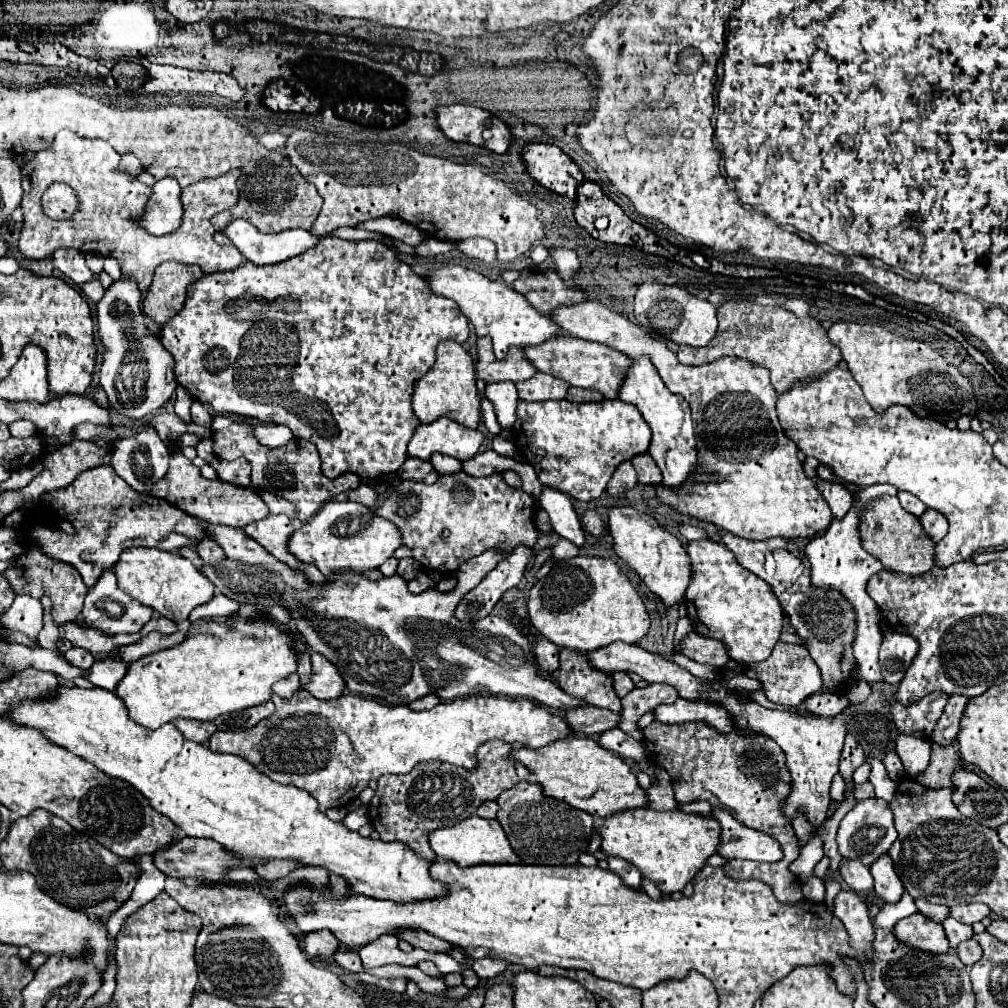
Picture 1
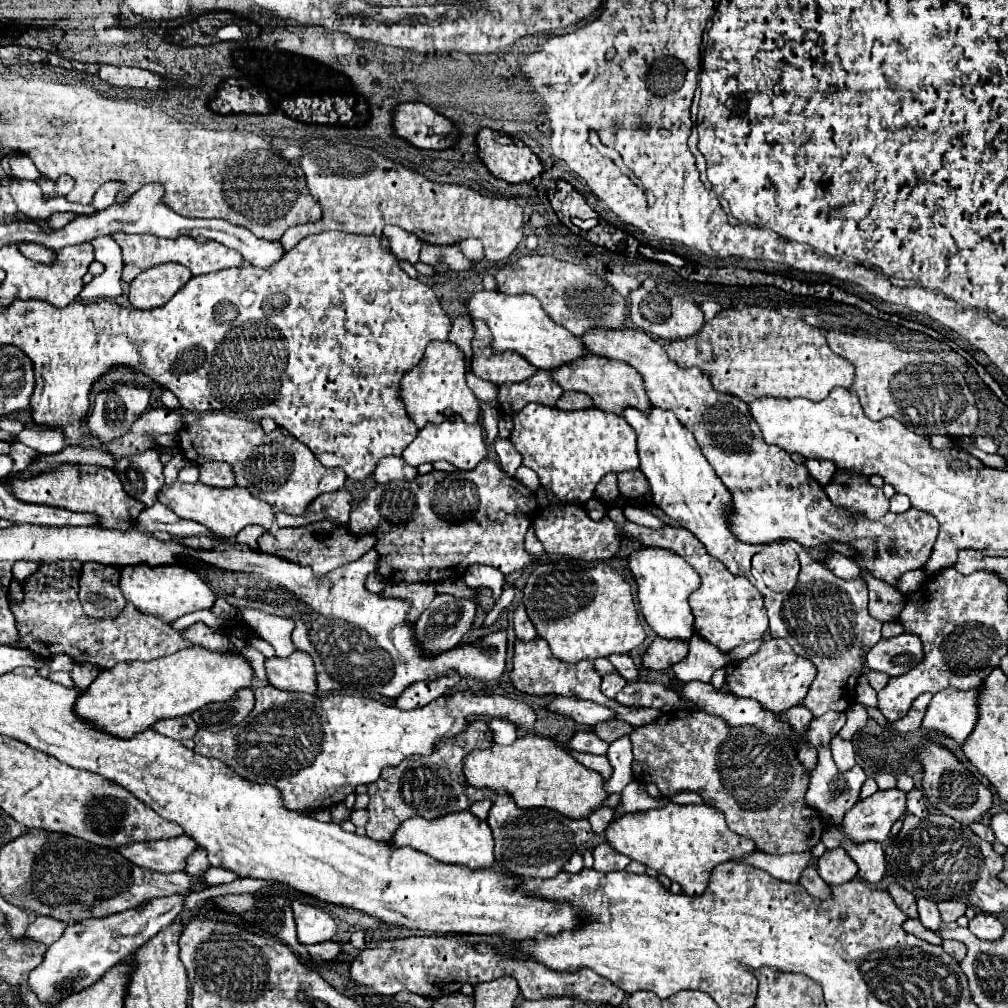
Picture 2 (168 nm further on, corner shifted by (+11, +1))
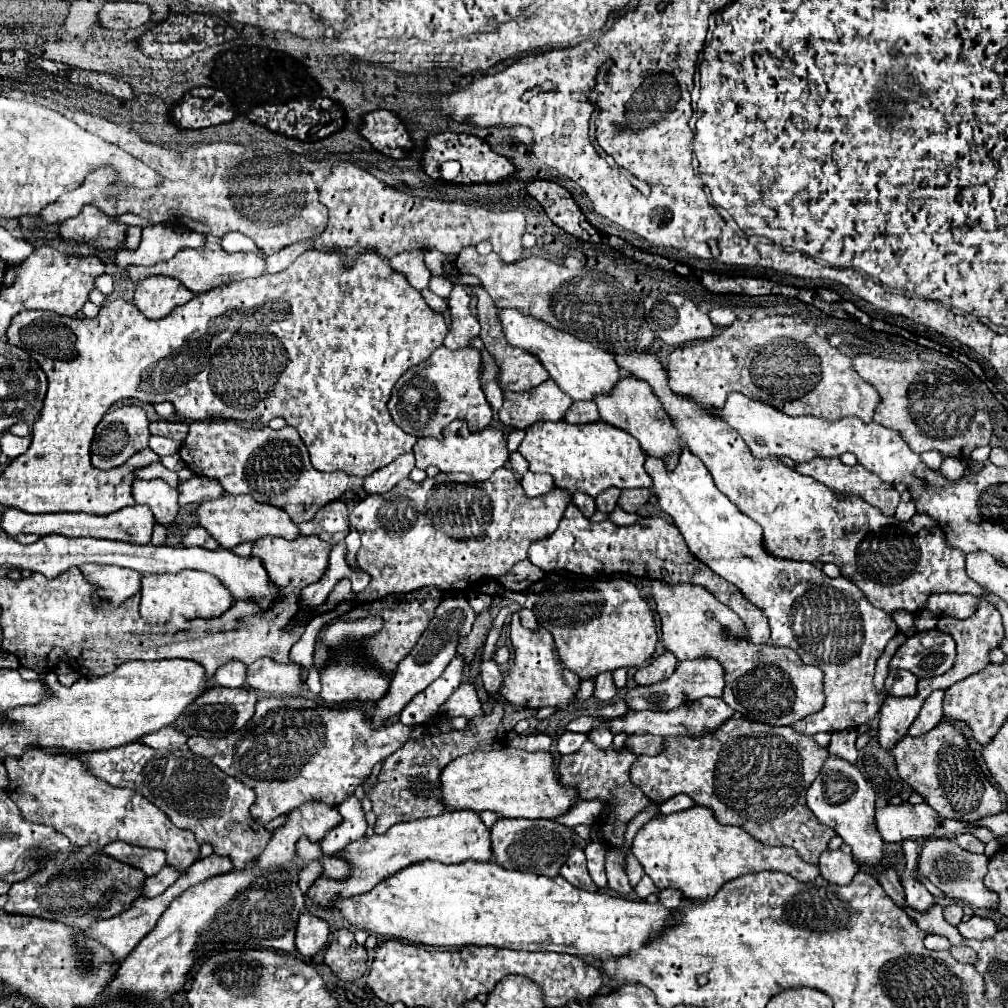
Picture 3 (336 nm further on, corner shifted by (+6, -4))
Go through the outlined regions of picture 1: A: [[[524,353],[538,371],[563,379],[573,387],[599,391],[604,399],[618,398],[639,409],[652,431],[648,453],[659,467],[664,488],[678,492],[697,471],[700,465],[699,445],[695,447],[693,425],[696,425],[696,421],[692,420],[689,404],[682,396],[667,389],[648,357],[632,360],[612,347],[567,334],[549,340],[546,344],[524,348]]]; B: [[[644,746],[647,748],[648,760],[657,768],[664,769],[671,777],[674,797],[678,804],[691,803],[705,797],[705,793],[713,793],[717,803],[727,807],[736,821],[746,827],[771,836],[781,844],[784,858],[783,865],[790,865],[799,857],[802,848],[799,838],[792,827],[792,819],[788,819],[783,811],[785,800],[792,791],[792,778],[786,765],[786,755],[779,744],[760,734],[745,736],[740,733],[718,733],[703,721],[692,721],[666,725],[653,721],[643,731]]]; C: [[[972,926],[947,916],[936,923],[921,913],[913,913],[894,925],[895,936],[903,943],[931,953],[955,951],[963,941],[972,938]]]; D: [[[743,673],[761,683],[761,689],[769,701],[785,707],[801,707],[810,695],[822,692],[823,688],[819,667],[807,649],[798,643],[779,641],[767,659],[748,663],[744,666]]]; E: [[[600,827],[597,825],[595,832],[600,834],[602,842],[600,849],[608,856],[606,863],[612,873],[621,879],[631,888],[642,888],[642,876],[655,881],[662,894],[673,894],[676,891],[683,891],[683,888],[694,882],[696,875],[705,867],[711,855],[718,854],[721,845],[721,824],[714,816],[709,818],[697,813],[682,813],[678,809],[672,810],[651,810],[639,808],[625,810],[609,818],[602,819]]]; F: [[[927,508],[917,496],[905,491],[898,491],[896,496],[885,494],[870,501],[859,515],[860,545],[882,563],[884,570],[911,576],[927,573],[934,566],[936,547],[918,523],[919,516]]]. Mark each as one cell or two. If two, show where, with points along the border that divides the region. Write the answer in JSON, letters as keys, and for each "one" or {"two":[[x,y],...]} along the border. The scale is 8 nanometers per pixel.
{"A":{"two":[[632,360],[624,381],[619,387],[618,397]]},"B":"one","C":{"two":[[940,924],[946,937],[951,950]]},"D":"one","E":{"two":[[608,856],[614,855],[624,858],[633,864],[642,875]]},"F":{"two":[[896,495],[900,506],[918,518]]}}

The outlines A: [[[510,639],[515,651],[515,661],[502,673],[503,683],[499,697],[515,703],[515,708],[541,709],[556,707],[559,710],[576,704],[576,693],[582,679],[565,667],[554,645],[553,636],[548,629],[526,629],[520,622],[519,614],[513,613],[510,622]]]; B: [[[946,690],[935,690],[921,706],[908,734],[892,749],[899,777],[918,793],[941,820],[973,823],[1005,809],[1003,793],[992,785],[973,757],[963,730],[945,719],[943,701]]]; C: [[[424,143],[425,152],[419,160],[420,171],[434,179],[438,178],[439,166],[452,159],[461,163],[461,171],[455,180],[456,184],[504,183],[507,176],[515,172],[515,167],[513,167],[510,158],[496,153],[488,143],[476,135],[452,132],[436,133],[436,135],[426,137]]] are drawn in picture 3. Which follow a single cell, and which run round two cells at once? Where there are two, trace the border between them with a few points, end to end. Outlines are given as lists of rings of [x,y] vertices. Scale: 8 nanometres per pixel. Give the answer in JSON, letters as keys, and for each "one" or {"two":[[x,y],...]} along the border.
{"A":"one","B":{"two":[[944,719],[922,734],[916,736],[907,734]]},"C":"one"}

